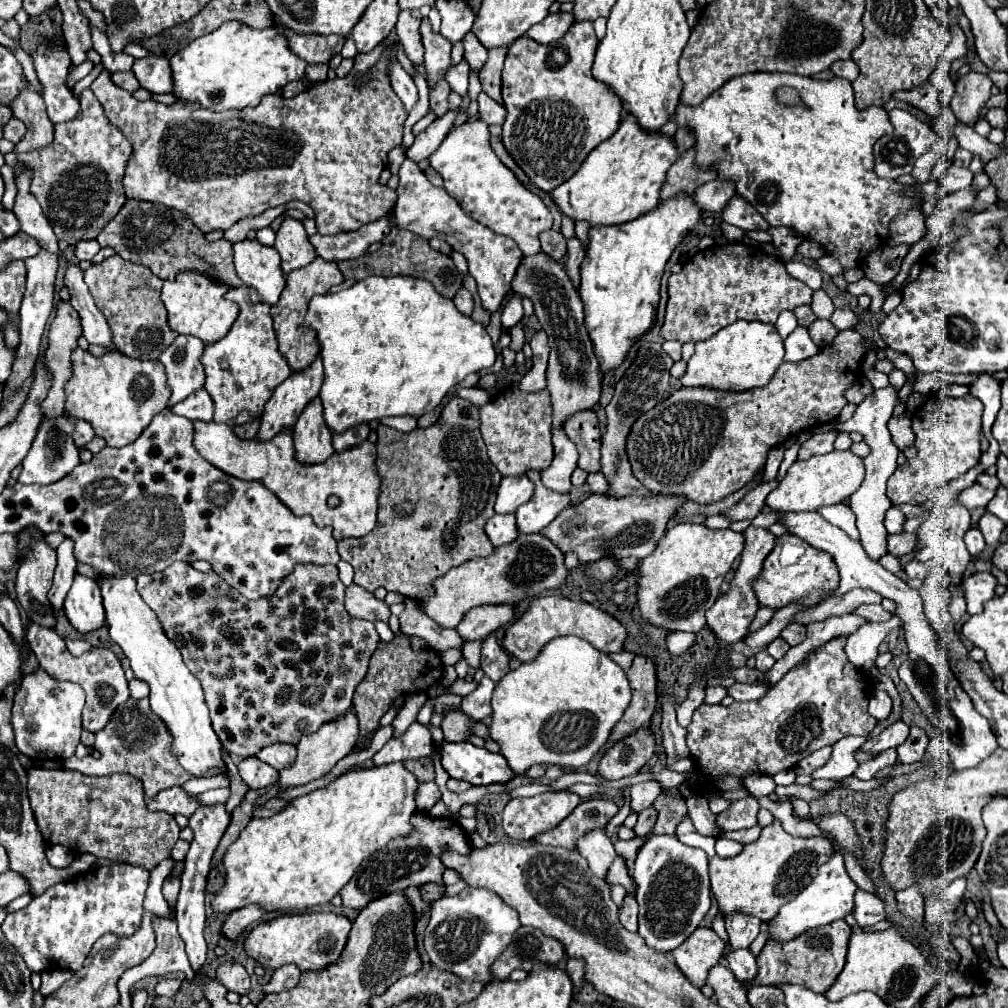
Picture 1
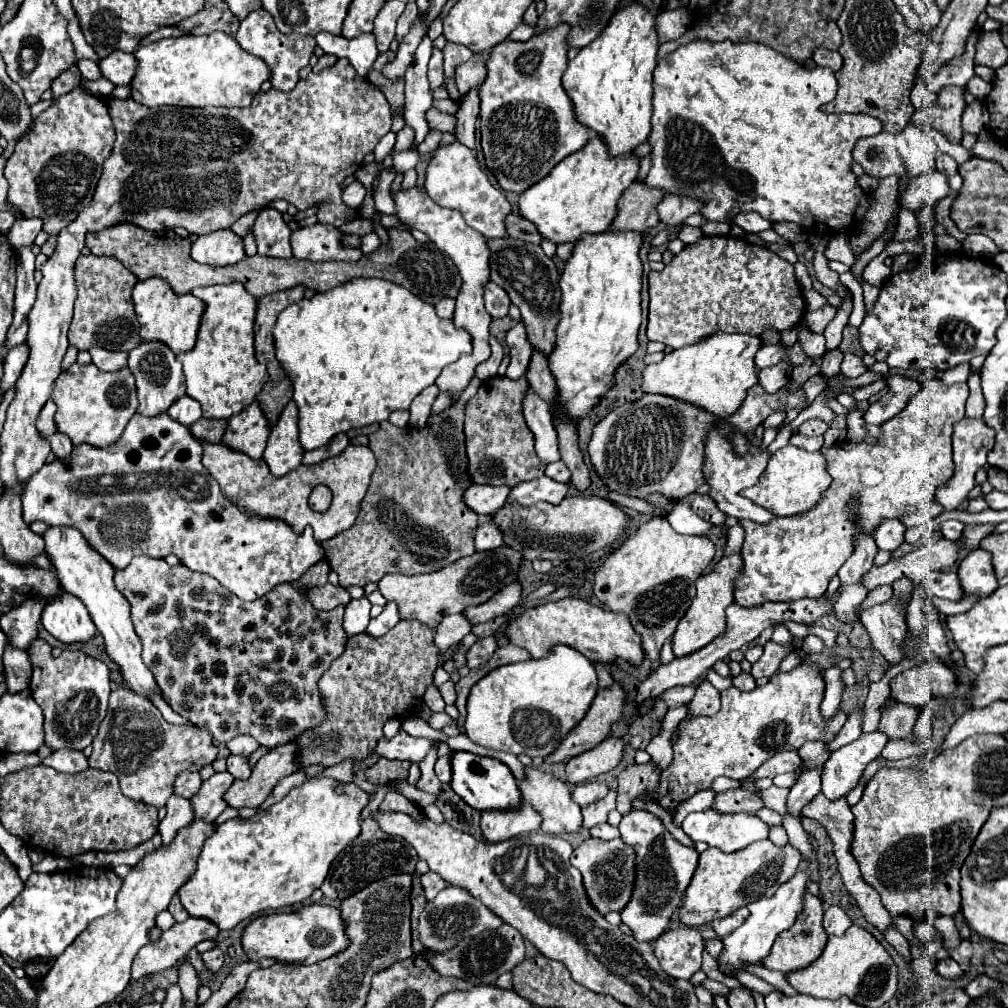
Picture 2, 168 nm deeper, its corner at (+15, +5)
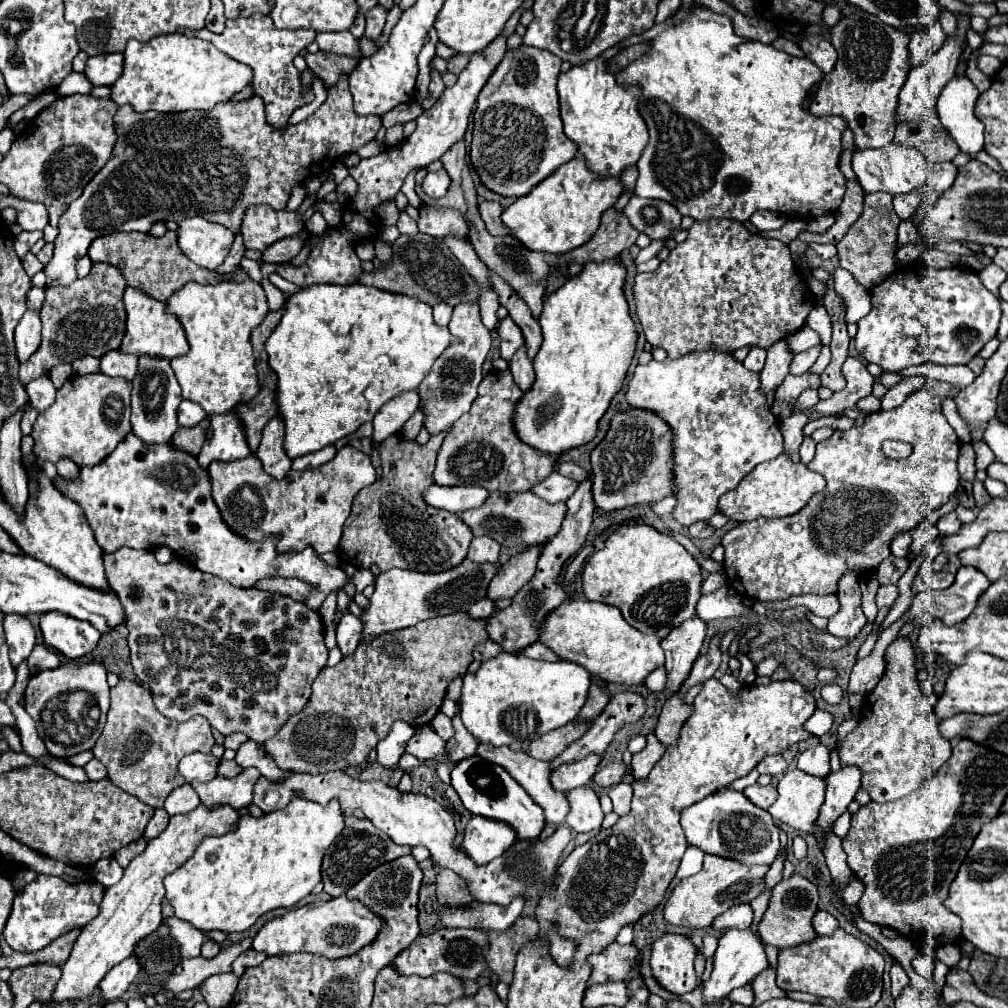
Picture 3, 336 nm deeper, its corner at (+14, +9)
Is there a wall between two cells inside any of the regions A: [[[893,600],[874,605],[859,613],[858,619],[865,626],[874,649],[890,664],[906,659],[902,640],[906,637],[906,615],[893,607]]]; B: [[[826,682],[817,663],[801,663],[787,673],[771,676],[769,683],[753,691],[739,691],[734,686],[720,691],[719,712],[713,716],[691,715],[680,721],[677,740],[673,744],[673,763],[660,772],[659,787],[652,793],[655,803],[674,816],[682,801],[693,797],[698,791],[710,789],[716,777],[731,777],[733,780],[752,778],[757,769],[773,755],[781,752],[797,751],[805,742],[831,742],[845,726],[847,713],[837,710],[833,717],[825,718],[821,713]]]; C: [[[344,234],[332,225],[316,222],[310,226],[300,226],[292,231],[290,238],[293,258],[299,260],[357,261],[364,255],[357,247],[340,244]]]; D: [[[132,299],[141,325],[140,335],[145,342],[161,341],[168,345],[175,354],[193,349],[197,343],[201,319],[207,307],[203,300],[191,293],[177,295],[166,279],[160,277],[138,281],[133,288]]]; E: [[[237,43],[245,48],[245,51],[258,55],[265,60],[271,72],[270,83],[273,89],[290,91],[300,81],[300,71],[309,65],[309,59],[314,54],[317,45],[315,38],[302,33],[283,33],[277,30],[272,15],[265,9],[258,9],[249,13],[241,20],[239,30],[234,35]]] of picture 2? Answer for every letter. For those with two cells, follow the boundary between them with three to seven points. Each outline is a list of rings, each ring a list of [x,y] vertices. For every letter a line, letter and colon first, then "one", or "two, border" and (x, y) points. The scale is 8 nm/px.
A: one
B: one
C: one
D: one
E: one

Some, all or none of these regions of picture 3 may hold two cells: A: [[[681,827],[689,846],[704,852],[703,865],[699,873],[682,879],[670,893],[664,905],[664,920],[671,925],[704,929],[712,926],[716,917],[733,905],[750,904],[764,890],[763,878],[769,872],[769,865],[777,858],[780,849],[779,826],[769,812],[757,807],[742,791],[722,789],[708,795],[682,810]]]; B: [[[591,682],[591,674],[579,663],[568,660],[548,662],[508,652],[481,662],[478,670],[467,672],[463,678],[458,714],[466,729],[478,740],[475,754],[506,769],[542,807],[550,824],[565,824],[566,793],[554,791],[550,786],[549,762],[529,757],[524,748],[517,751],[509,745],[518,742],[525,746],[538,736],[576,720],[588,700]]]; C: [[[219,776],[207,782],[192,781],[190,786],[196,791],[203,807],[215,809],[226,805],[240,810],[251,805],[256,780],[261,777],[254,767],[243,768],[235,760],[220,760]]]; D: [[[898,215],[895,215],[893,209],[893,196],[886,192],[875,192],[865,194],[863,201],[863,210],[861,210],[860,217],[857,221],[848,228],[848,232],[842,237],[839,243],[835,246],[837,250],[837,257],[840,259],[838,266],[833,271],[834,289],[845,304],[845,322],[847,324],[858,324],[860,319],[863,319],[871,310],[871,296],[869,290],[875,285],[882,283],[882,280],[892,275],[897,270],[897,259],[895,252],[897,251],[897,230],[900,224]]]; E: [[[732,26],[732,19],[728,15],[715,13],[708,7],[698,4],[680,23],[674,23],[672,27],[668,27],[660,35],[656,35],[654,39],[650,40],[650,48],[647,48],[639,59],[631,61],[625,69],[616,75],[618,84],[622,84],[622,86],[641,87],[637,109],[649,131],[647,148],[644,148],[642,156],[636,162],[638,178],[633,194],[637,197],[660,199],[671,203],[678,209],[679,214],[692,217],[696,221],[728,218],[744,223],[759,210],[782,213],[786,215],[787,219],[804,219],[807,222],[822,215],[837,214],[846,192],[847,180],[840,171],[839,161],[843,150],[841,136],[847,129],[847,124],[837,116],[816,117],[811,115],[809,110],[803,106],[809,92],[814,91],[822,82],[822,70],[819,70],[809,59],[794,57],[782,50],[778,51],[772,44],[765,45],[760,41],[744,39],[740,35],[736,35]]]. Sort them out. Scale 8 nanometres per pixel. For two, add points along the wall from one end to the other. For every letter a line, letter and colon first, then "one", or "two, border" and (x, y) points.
A: two, border (704, 854), (716, 854), (746, 865), (768, 865)
B: two, border (478, 742), (488, 742), (492, 745), (506, 744), (508, 746)
C: two, border (244, 770), (233, 777), (219, 776)
D: two, border (838, 266), (845, 268), (861, 284), (869, 289)
E: one

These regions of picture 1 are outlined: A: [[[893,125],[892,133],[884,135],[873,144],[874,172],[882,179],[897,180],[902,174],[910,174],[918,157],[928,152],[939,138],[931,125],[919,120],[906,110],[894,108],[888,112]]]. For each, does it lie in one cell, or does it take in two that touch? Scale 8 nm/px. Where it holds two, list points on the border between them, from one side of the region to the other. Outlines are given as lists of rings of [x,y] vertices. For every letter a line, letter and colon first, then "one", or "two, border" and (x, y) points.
A: one

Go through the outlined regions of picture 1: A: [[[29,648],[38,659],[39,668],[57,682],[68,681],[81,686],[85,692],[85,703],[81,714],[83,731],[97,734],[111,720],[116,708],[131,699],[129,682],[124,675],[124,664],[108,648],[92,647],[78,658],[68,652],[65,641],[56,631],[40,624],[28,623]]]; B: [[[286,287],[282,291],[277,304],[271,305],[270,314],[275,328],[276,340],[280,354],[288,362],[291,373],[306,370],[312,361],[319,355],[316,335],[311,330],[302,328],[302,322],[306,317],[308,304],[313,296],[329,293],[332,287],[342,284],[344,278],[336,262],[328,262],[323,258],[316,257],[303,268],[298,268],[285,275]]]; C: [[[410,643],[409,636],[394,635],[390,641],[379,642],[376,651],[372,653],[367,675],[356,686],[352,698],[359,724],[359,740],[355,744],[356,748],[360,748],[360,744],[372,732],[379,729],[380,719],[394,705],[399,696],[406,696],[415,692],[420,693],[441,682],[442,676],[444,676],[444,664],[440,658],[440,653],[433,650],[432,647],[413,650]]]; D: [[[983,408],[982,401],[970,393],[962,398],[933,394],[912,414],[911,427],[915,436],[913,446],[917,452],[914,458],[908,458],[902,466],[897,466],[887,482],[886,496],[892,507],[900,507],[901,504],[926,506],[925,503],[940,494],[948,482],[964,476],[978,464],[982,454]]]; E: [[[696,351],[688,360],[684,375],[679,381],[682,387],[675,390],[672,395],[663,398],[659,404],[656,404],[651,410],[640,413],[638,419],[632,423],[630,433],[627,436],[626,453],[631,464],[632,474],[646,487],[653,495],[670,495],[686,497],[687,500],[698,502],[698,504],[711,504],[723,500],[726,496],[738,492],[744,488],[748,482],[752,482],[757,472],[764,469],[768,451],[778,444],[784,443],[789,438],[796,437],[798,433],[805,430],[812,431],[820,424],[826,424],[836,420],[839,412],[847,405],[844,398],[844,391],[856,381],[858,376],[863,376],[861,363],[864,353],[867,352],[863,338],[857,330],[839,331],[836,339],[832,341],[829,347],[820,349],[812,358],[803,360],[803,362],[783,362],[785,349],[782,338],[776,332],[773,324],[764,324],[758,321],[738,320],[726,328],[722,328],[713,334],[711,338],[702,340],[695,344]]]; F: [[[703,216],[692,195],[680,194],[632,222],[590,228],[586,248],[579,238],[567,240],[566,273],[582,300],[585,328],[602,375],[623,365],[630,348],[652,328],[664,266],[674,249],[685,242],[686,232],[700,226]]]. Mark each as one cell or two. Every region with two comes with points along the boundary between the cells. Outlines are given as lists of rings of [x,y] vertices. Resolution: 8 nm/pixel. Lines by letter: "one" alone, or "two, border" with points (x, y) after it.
A: one
B: one
C: one
D: one
E: two, border (783, 362), (766, 383), (745, 391), (682, 387)
F: two, border (586, 248), (583, 259), (579, 264), (579, 286), (577, 289)

